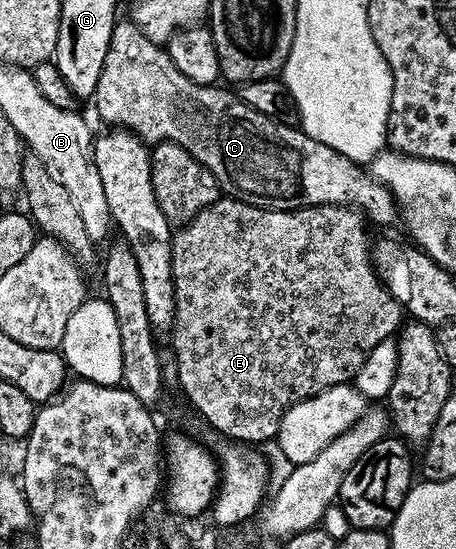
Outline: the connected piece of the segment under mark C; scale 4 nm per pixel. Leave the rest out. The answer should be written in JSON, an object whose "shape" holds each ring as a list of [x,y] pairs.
{"shape":[[[124,18],[116,23],[113,30],[113,38],[105,54],[105,66],[101,70],[101,78],[97,78],[93,103],[96,114],[107,126],[133,132],[148,146],[168,140],[189,150],[189,154],[193,154],[193,158],[197,158],[197,162],[201,162],[201,166],[217,178],[219,191],[224,197],[278,212],[292,212],[295,208],[312,208],[318,204],[336,204],[364,213],[372,225],[391,224],[394,220],[396,223],[395,197],[384,184],[375,180],[366,167],[317,142],[312,136],[306,136],[298,126],[290,128],[290,123],[257,114],[257,110],[253,110],[253,106],[245,106],[243,99],[230,87],[219,87],[198,84],[185,78],[185,74],[173,66],[173,58],[164,45],[151,42],[141,34],[135,23]]]}

